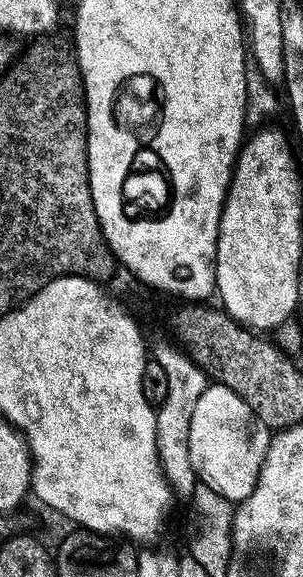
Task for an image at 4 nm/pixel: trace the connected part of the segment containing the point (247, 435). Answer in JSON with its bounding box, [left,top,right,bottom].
[190,383,270,503]

